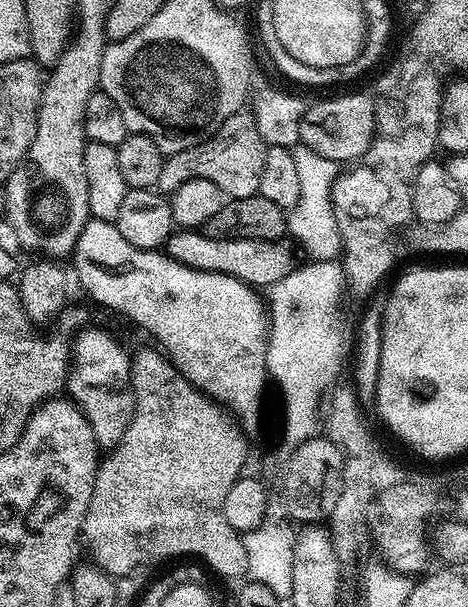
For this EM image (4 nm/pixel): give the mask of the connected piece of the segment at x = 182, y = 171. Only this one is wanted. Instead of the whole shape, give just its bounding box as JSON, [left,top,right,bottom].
[157,111,267,199]

